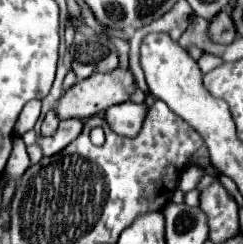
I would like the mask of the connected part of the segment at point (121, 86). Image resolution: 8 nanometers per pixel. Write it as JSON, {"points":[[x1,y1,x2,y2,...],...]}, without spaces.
{"points":[[113,70,107,74,91,74,91,78,75,82,59,98,55,114,61,120,67,118,91,118,97,112,105,112,109,106,129,100,135,92,135,80,129,70]]}

